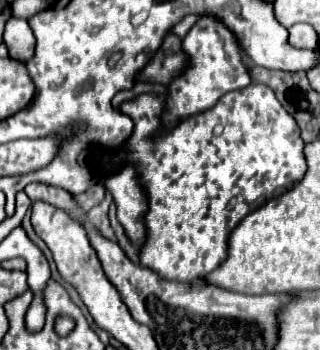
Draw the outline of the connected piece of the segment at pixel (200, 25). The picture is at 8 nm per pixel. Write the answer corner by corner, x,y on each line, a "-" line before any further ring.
202,16
190,28
190,32
184,36
182,46
184,46
186,54
190,56
190,66
180,78
176,78
168,86
170,96
168,96
168,106
164,110
164,124
166,126
174,126
182,118
198,114
200,110
208,110
226,92
238,90
238,88
244,88
250,84
248,70
242,64
240,46
236,42
234,34
230,34
230,30
224,28
222,22

